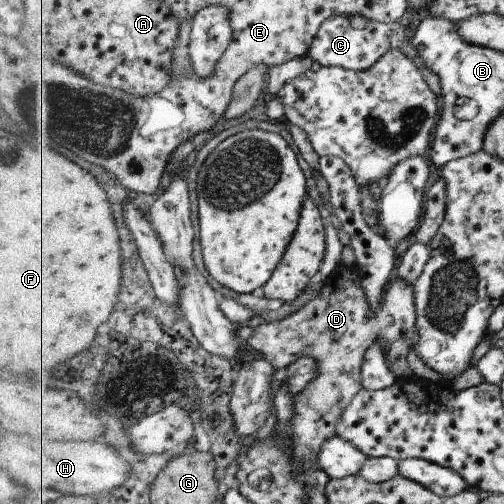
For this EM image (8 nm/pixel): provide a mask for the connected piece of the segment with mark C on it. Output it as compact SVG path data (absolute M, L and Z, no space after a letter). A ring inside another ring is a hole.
M337 14L337 16L331 16L331 19L322 25L308 54L322 67L342 67L365 71L374 67L383 56L387 55L387 52L399 49L407 42L411 42L411 38L407 34L405 21L383 23L379 20L367 19L364 28L355 28L349 16Z

